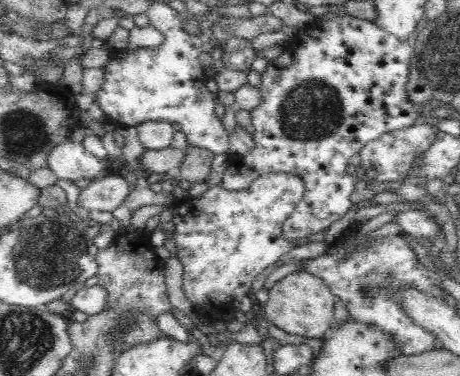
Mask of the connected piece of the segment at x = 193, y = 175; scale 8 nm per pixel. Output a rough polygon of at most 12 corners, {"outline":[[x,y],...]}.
{"outline":[[199,146],[186,148],[178,180],[205,182],[214,154]]}

